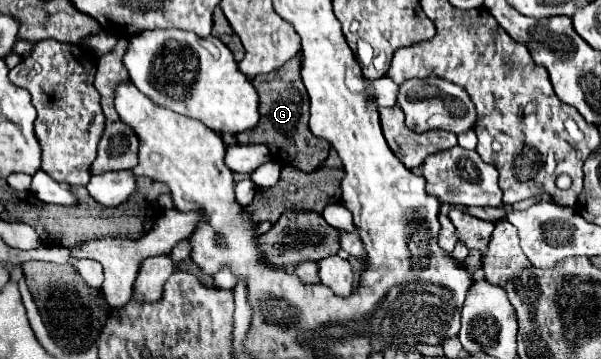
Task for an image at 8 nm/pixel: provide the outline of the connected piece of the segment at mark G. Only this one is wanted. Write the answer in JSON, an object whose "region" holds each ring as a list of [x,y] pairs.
{"region":[[[302,53],[294,55],[290,61],[286,61],[278,71],[268,75],[258,75],[252,79],[252,85],[256,87],[260,95],[260,123],[250,133],[236,135],[238,143],[264,143],[270,147],[270,153],[274,161],[282,161],[286,165],[292,165],[300,171],[314,171],[324,163],[328,157],[330,145],[318,137],[312,135],[308,129],[308,93],[300,77],[300,65],[302,65]]]}

